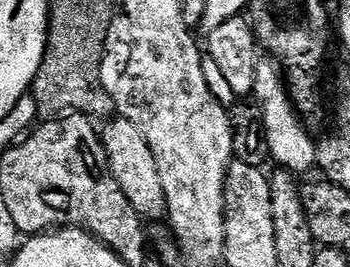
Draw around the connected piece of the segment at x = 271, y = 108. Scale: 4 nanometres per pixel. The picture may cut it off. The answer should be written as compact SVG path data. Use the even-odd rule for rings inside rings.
M259 60L252 97L255 102L262 101L262 105L260 104L260 120L269 156L275 157L281 168L288 169L295 175L302 175L305 169L311 168L313 170L316 165L318 146L315 138L310 138L311 130L298 110L295 109L293 101L290 100L290 90L279 66L273 60Z

